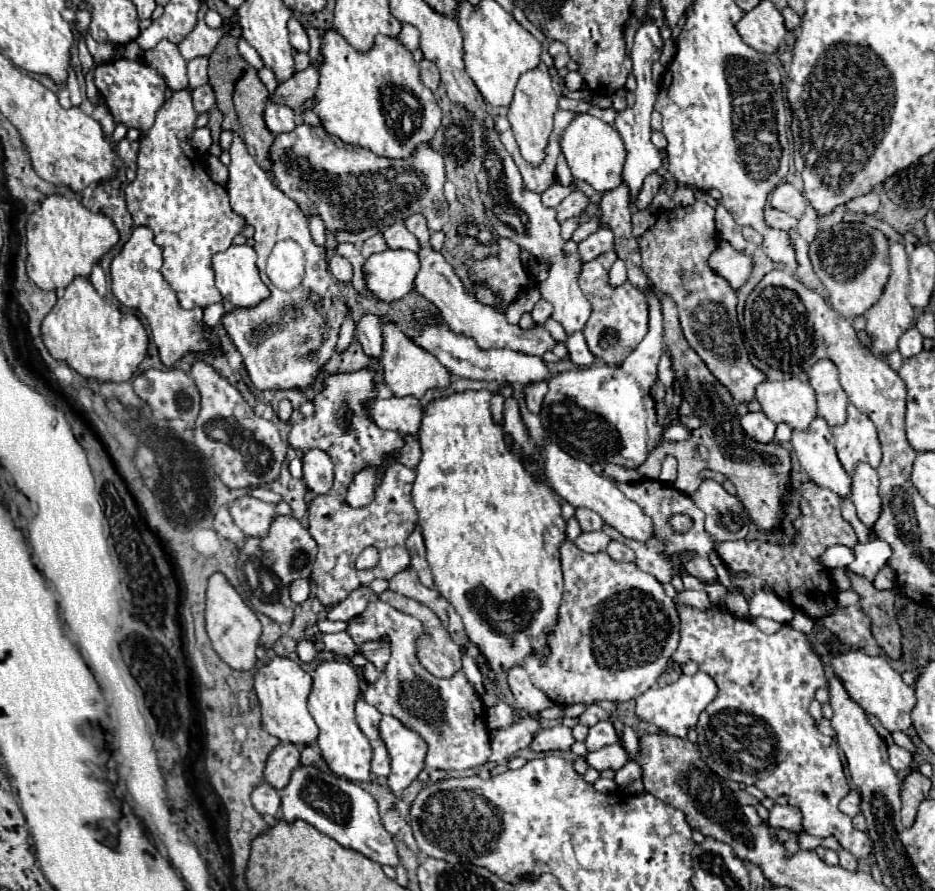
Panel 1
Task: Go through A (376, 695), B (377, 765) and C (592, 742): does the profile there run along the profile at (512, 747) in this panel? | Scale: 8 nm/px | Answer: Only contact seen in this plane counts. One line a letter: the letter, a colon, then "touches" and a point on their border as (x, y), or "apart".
A: touches (490, 748)
B: apart
C: apart

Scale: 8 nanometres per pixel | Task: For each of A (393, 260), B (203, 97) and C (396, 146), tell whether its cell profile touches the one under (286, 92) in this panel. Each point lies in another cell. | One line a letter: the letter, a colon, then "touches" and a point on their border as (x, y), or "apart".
A: apart
B: apart
C: touches (318, 81)

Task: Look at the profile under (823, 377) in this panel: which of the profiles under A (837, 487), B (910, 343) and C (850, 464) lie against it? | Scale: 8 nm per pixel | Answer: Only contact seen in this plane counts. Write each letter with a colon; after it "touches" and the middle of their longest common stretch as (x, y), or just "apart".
A: touches (825, 421)
B: apart
C: touches (845, 417)

